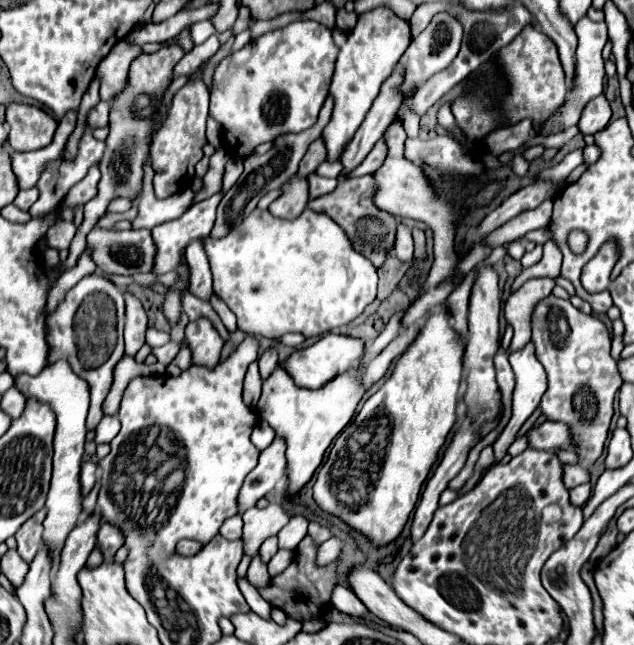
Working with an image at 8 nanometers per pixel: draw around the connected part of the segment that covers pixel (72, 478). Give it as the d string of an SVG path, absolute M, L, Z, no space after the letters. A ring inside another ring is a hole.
M60 359L54 365L48 365L42 369L40 375L20 375L16 377L16 387L26 397L38 397L40 401L52 403L52 409L58 415L58 427L54 437L54 471L52 471L52 483L48 491L46 501L46 519L44 519L44 545L52 559L52 569L60 563L60 551L64 547L64 541L68 533L76 527L78 517L82 513L82 491L80 491L80 465L84 455L84 441L86 441L86 415L88 415L88 403L90 403L90 391L88 385L82 383L82 379Z

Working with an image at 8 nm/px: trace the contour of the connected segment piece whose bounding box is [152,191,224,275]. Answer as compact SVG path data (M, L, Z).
M220 191L206 201L192 205L182 217L174 221L166 221L152 229L152 237L158 247L154 273L160 275L172 271L172 263L176 263L176 255L180 255L180 247L186 247L192 239L210 235L216 219L216 207L222 201L222 197L224 193Z

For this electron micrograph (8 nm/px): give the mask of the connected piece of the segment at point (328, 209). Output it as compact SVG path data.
M372 175L338 181L338 187L334 191L310 199L308 207L330 215L346 231L352 245L356 245L358 251L364 253L364 257L368 257L376 267L380 267L386 261L388 257L386 247L394 243L394 235L396 235L396 219L386 211L376 209L376 205L372 203Z

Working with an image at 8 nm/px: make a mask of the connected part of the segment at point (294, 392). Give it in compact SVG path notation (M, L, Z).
M354 365L350 371L338 375L330 383L319 389L300 389L288 373L278 367L270 379L262 385L262 397L256 405L260 417L270 423L270 427L276 431L276 437L286 441L286 475L288 475L288 489L284 493L284 499L290 501L314 475L314 471L320 467L326 449L334 441L334 437L348 425L352 419L358 403L366 395L366 387L362 387L364 369L360 365Z

